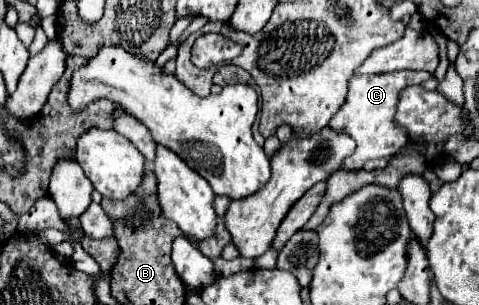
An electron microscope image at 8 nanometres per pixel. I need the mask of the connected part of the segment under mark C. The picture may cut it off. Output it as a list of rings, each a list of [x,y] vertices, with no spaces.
[[[394,71],[386,75],[354,75],[348,85],[346,103],[332,117],[330,127],[348,133],[356,141],[356,151],[344,161],[346,169],[362,169],[368,159],[390,159],[406,145],[406,131],[394,123],[398,95],[422,81],[430,79],[428,71]]]

